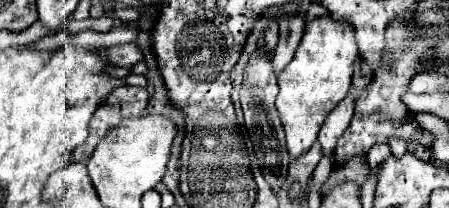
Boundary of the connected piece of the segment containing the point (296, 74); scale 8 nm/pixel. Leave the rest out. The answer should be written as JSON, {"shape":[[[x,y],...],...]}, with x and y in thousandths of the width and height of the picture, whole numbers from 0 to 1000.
{"shape":[[[735,77],[704,87],[682,115],[655,288],[619,365],[624,452],[615,471],[615,519],[637,635],[637,712],[650,760],[664,760],[690,721],[708,663],[722,567],[771,462],[784,394],[793,269],[797,221],[780,115],[748,106]]]}

